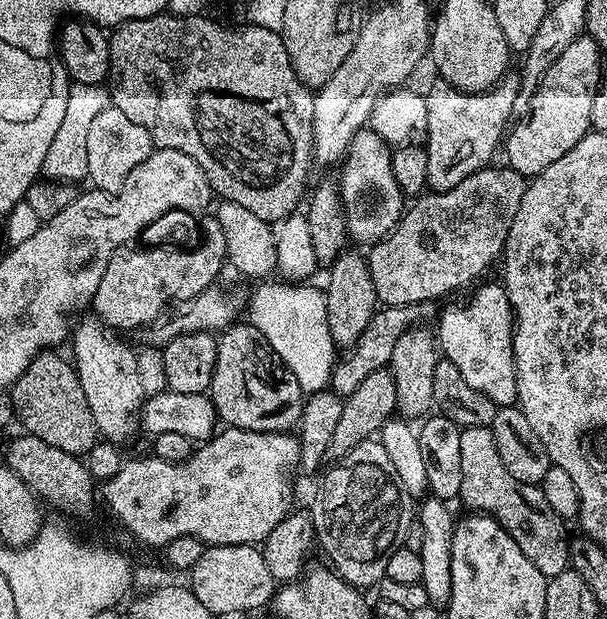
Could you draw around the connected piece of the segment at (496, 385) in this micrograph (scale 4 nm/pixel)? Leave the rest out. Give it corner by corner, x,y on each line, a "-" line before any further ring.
481,283
461,308
441,311
438,316
438,348
443,359
454,362
462,378
474,390
486,394
497,406
516,404
516,367
512,349
514,317
503,283

